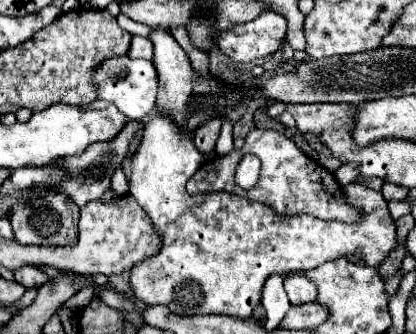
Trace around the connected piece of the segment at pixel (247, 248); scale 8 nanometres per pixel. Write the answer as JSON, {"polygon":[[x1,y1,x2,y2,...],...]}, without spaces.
{"polygon":[[155,114,143,130,143,142,133,156,131,164,131,182,129,192,137,204,147,212,155,232,161,236,161,248,155,256,141,260,131,268,131,290,137,300,145,306,173,306,179,316,191,312,199,314,225,314,233,318,251,318,255,306,261,302,261,288,269,274,291,274,307,272,327,260,341,256,353,256,355,252,363,254,363,260,369,266,381,264,397,248,397,228,389,214,387,200,381,192,375,192,363,184,343,186,347,204,359,208,363,218,361,222,347,224,341,220,319,220,311,214,299,216,277,216,275,210,267,204,253,202,235,194,199,194,191,196,185,192,185,182,197,172,197,166,203,162,203,154,195,148,193,140,187,140,179,128,161,114]]}

